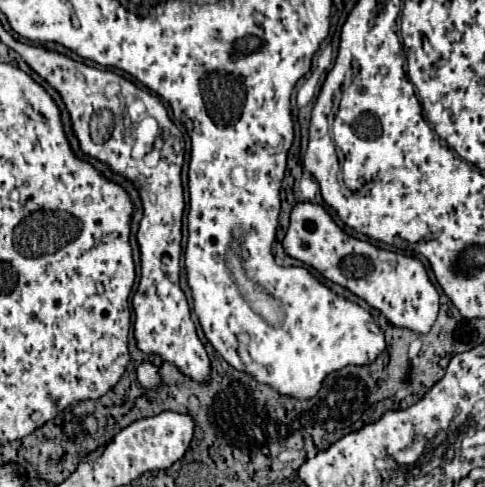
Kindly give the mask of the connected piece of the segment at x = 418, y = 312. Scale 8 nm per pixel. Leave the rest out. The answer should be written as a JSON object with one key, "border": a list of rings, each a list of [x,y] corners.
{"border":[[[297,202],[293,206],[283,246],[289,256],[313,266],[331,282],[349,288],[369,306],[377,308],[391,324],[419,334],[427,334],[431,330],[439,310],[439,292],[429,280],[419,258],[385,250],[367,240],[349,236],[335,224],[333,216],[315,202]]]}

